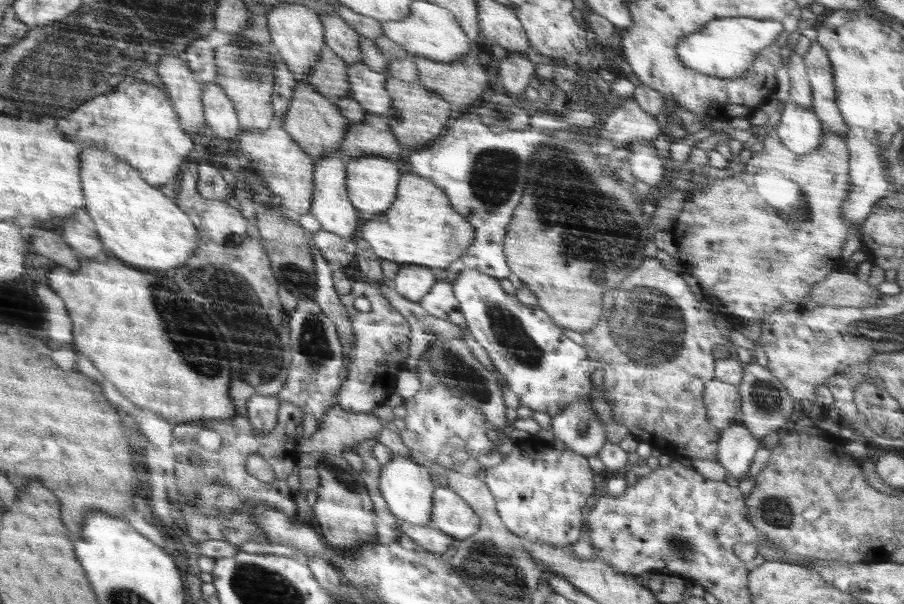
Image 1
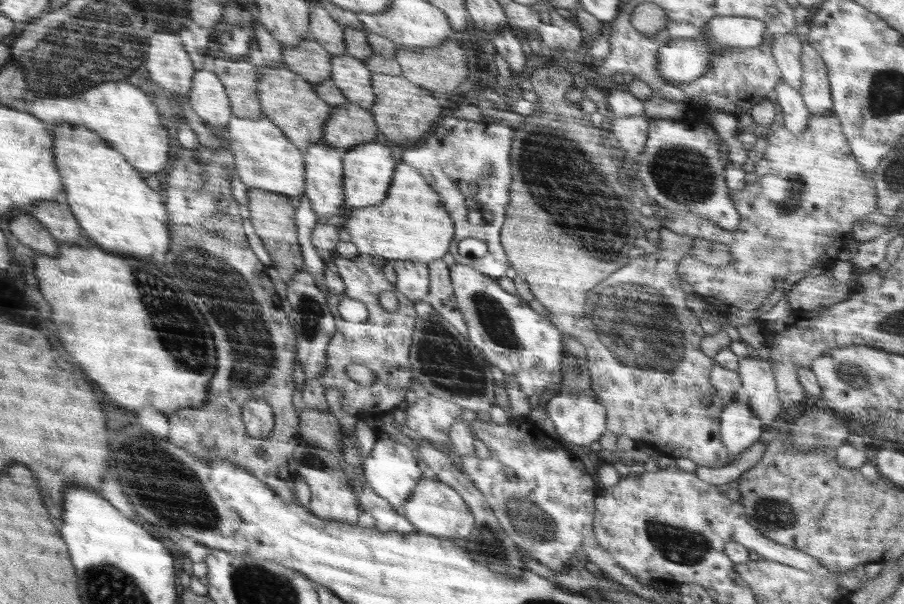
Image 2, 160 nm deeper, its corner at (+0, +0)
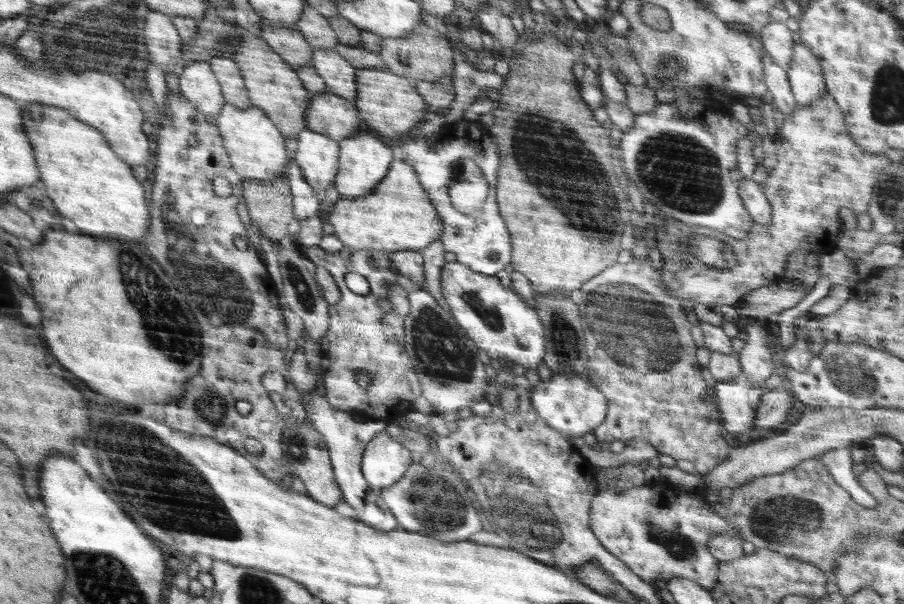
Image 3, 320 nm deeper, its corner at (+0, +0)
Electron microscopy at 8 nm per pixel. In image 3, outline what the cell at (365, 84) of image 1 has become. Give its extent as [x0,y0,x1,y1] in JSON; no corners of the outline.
[312,49,357,102]

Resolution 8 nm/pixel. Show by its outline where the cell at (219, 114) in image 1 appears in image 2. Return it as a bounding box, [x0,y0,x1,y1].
[187,70,233,130]

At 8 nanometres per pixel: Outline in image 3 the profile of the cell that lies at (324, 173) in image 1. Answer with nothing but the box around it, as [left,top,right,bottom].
[294,128,339,188]

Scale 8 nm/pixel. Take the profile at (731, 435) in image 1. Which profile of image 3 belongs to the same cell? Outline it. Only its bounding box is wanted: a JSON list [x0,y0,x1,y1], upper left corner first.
[715,371,784,437]

